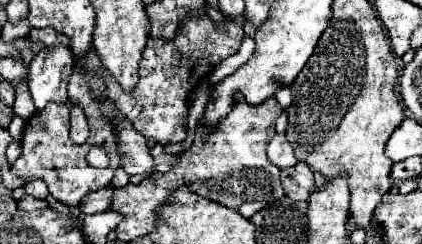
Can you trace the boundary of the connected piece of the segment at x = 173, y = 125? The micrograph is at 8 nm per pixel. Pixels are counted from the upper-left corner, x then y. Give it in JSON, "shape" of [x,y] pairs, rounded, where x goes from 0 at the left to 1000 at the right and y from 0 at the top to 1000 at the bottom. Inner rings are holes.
{"shape":[[[495,66],[453,74],[415,164],[348,164],[348,197],[329,270],[329,344],[315,377],[291,377],[287,352],[258,311],[258,295],[235,254],[230,221],[216,205],[201,230],[201,279],[225,303],[239,303],[254,336],[254,402],[287,451],[344,566],[382,566],[382,574],[438,574],[434,492],[443,484],[443,393],[462,361],[472,303],[495,303],[524,246],[566,213],[576,164],[576,115],[538,82],[538,123],[524,123]]]}

